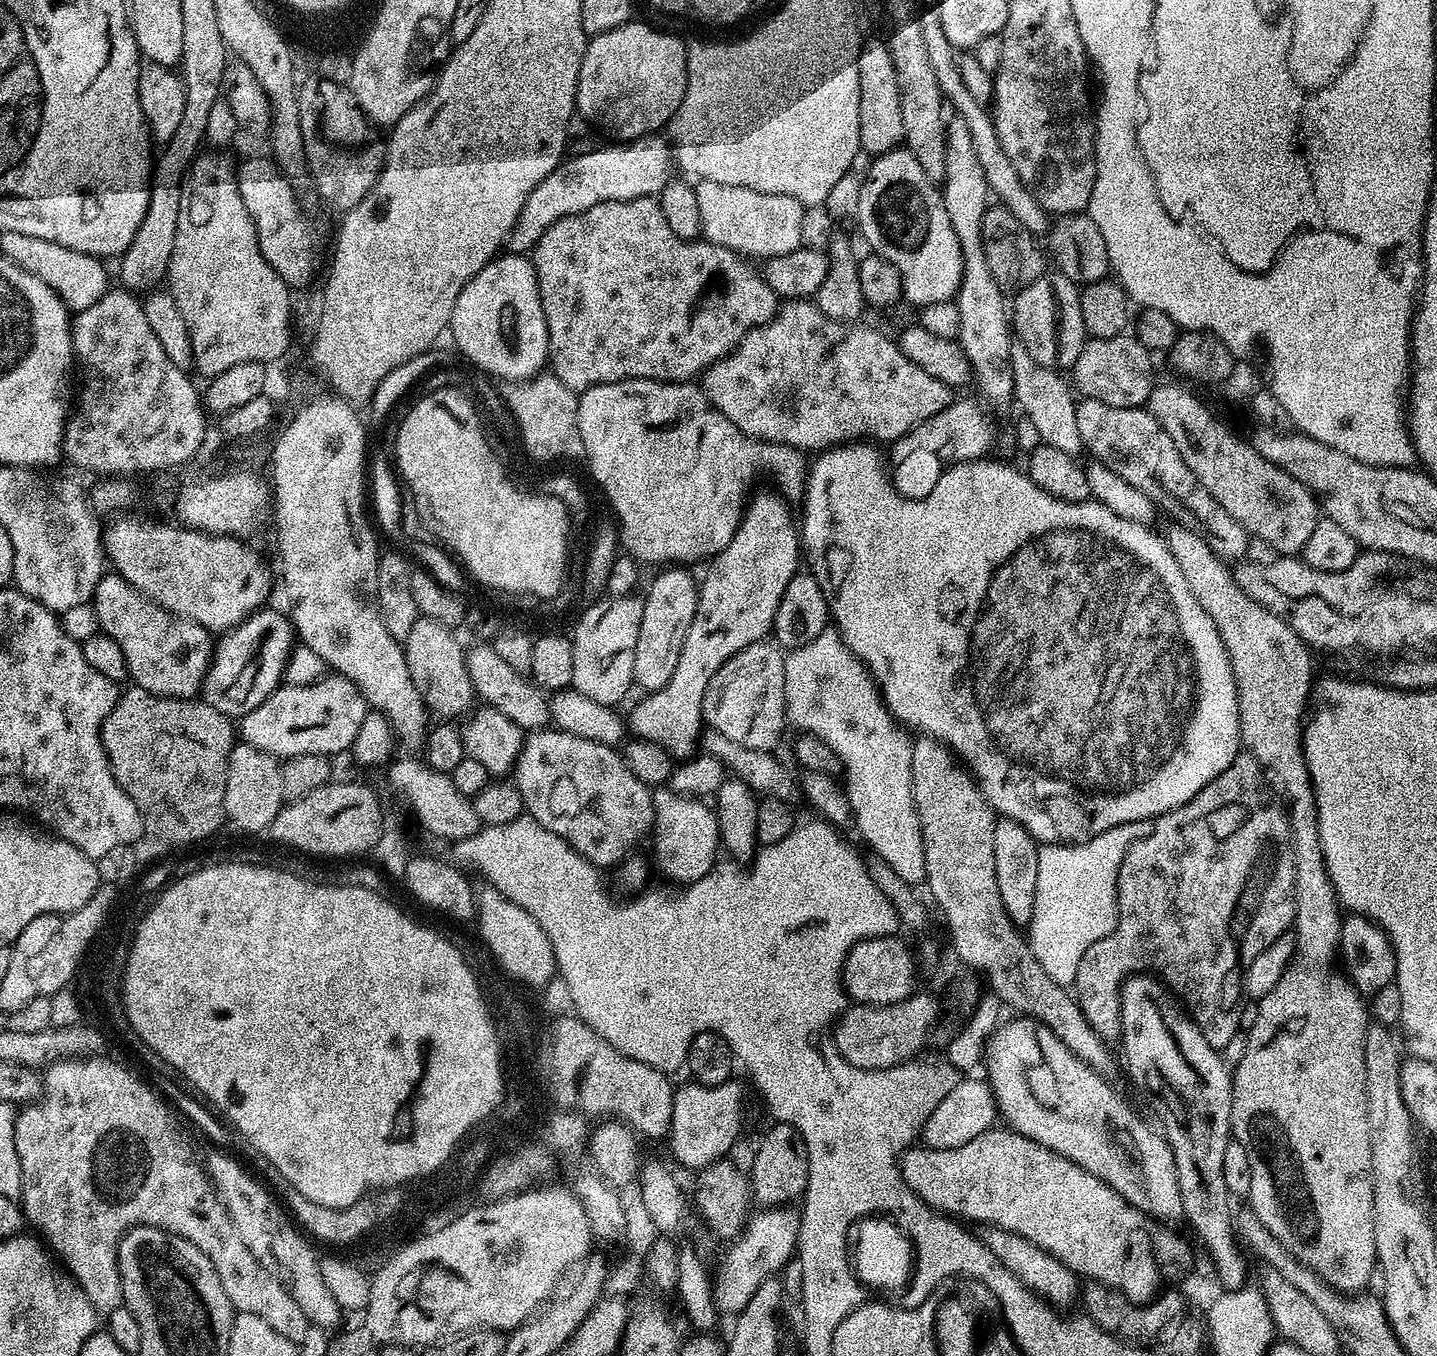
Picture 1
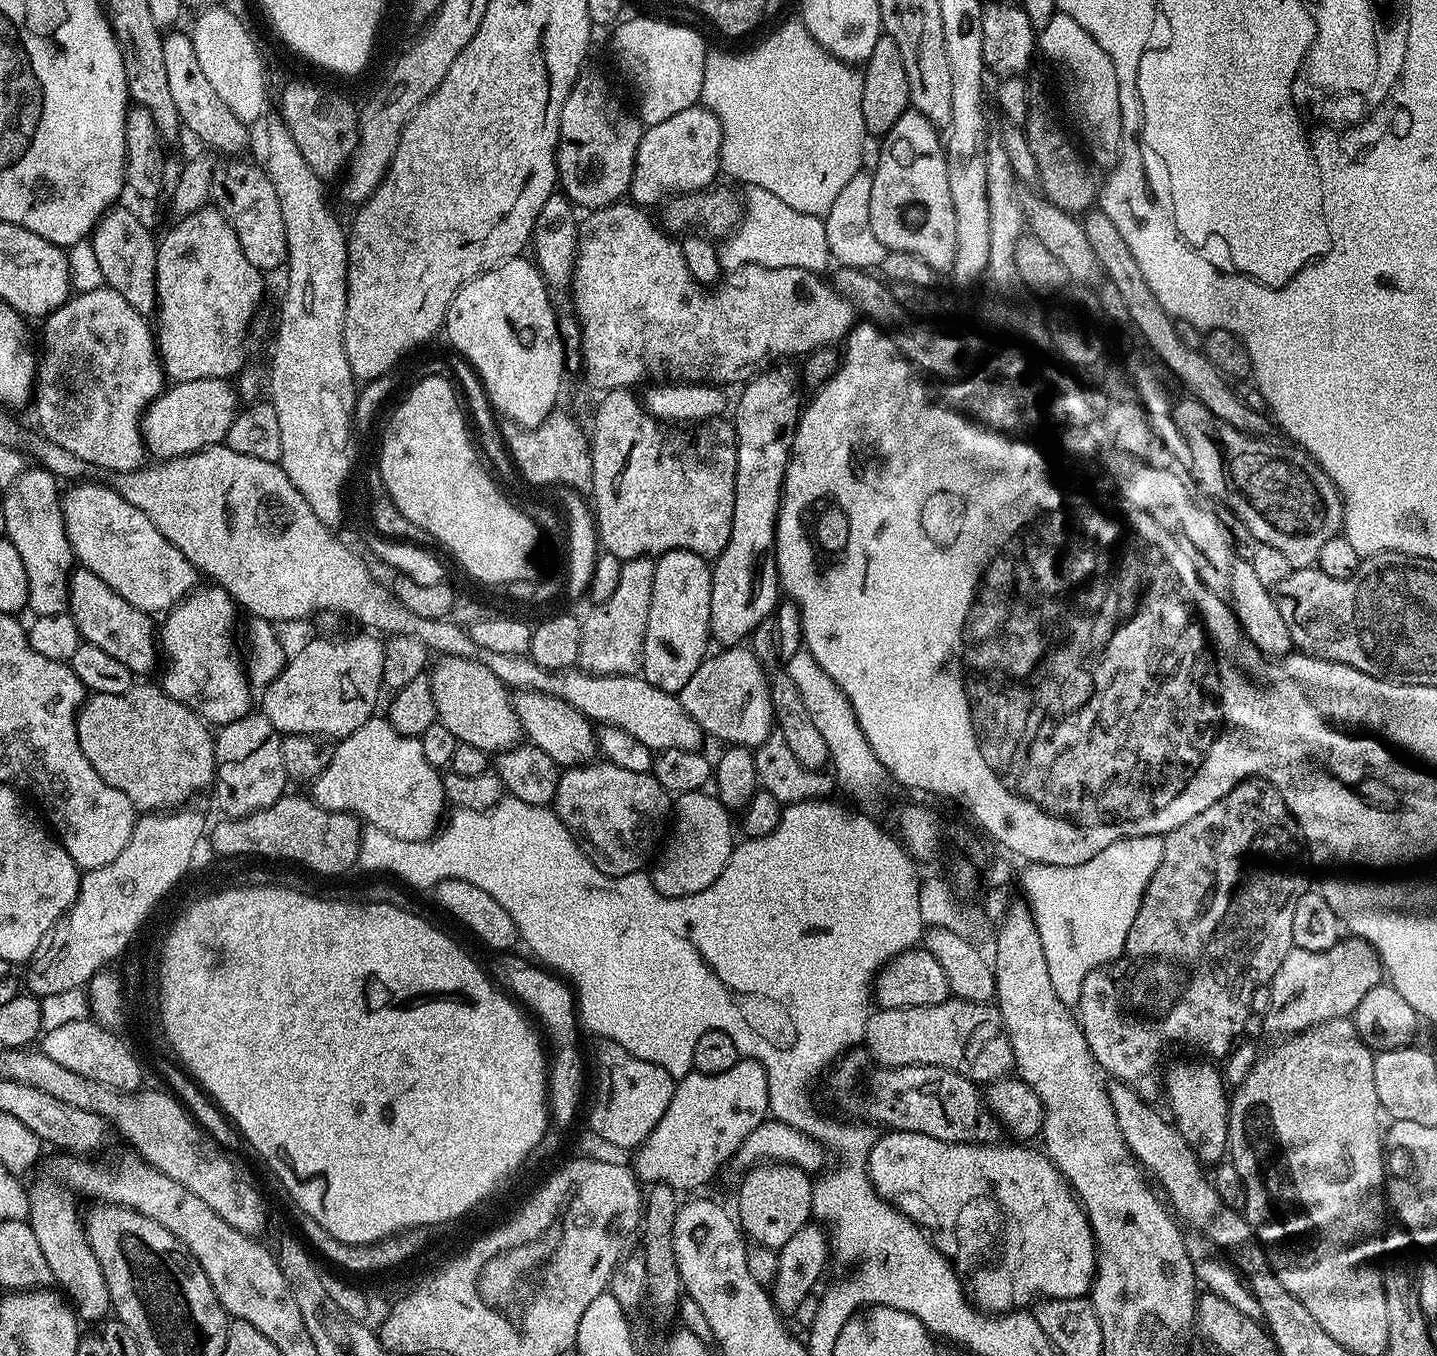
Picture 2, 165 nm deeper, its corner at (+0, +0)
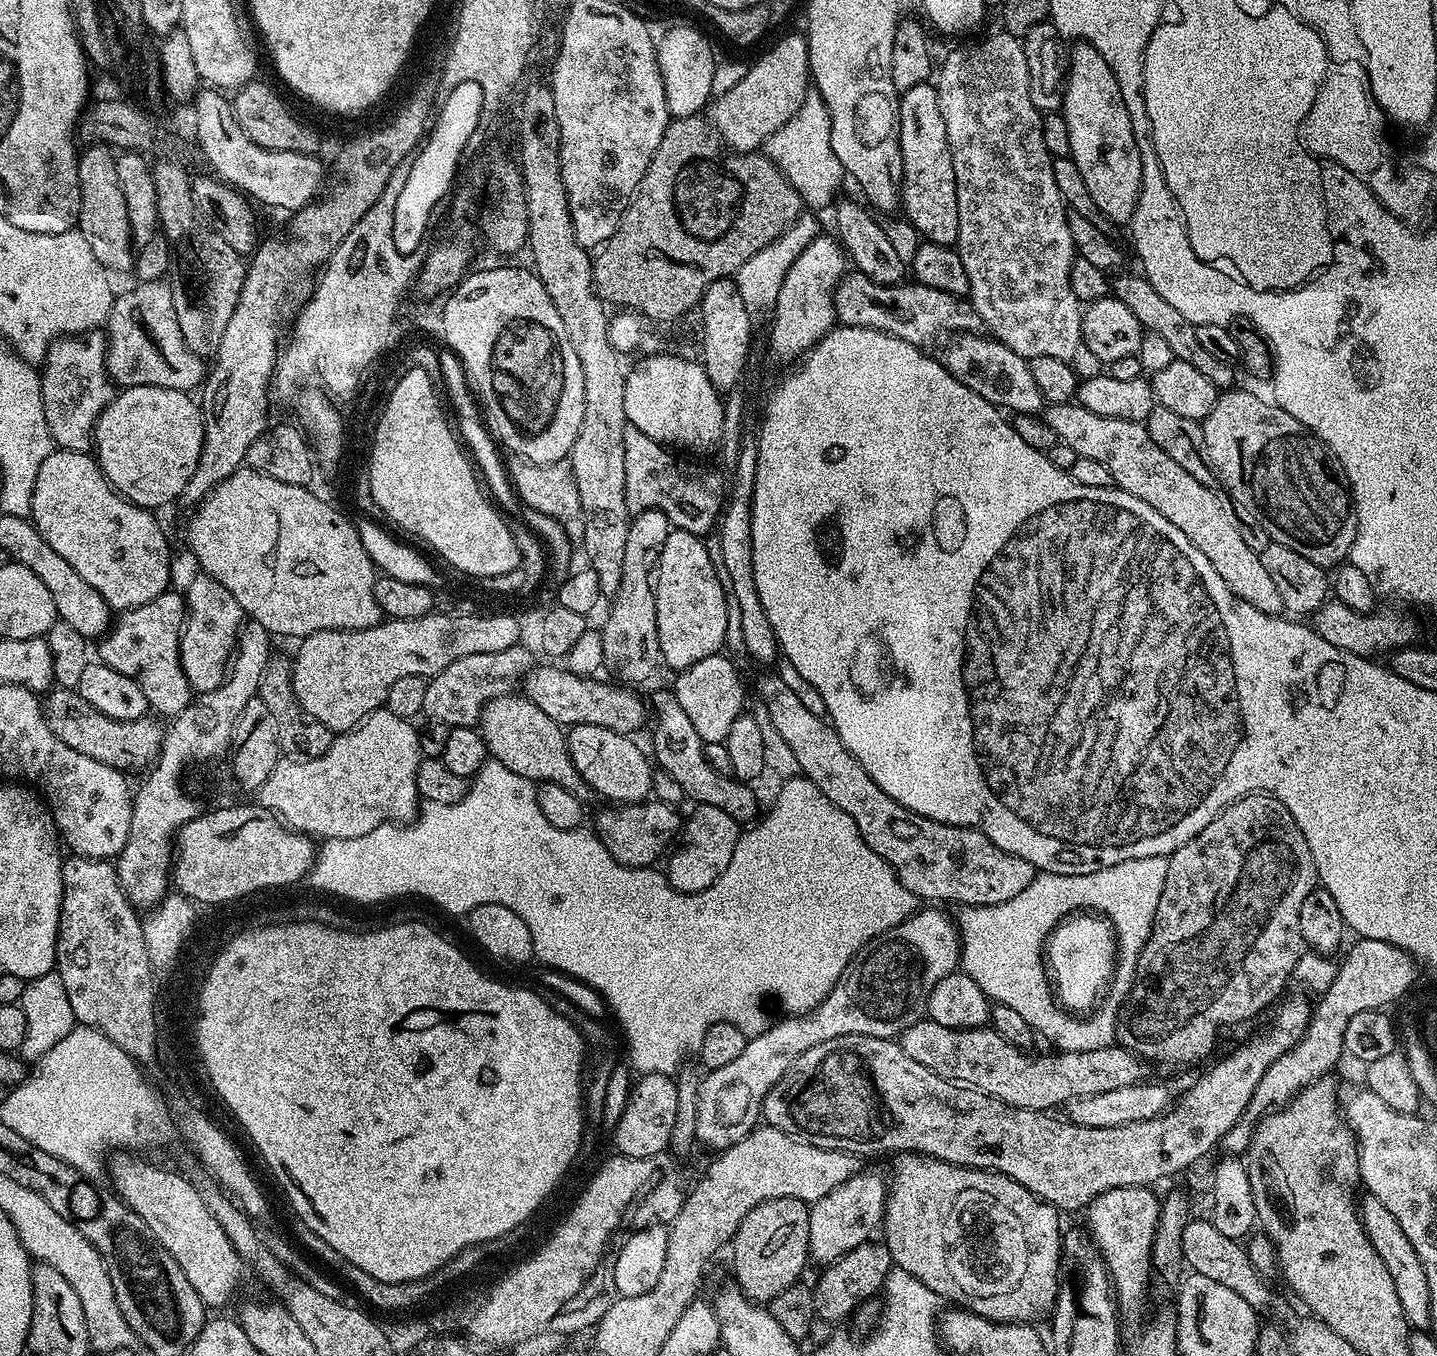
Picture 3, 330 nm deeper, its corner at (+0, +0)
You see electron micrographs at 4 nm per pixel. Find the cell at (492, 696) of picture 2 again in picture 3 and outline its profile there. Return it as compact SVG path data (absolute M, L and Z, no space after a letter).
M495 696L484 707L478 731L484 736L489 757L502 762L506 770L514 770L514 774L533 782L560 784L580 800L589 799L588 784L580 777L578 770L574 770L574 762L568 753L565 729L552 721L550 714L542 714L542 710L538 710L538 706L534 706L527 696Z

